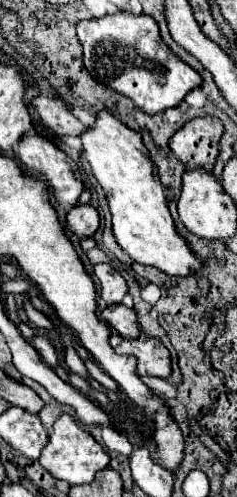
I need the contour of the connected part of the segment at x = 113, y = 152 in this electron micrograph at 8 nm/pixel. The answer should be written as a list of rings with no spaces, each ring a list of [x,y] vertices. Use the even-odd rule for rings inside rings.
[[[101,111],[97,115],[95,127],[87,129],[81,135],[81,141],[91,171],[107,195],[117,243],[141,265],[157,267],[167,275],[187,277],[199,271],[203,261],[177,233],[173,217],[167,209],[167,197],[159,181],[157,165],[153,175],[153,161],[149,159],[149,151],[143,145],[141,135],[117,121],[109,111]]]

